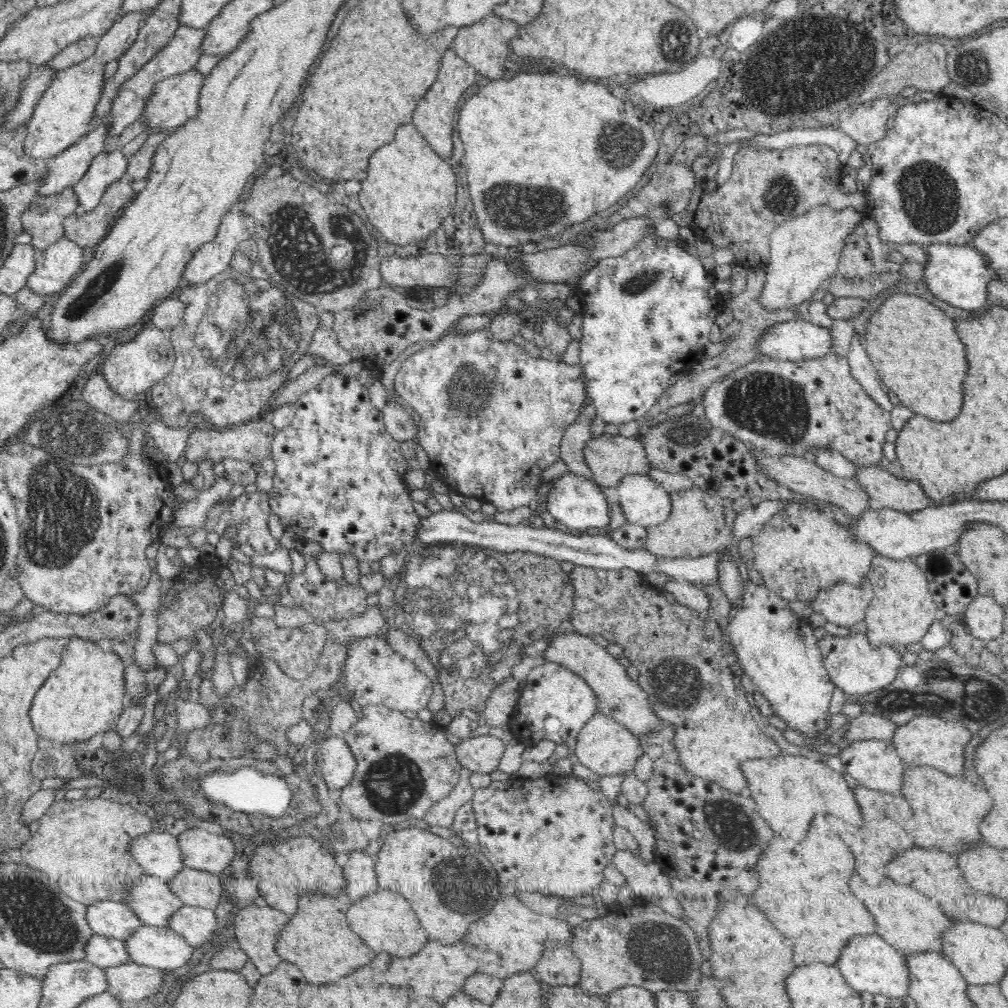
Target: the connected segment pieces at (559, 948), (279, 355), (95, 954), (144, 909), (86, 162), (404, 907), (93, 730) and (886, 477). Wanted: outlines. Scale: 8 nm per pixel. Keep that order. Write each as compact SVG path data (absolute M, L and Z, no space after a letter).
M569 944L547 946L533 971L536 978L551 987L574 987L581 976L581 961Z
M228 268L204 284L188 285L180 290L177 299L185 304L185 315L180 324L168 330L175 349L174 366L146 397L164 425L176 429L187 425L192 412L201 414L206 424L219 429L250 422L264 404L271 403L278 388L288 382L288 372L309 350L320 320L319 309L288 294L272 280L255 278L246 270Z
M98 934L84 946L84 960L104 970L131 963L124 941Z
M145 873L124 882L121 890L122 903L147 926L168 927L172 916L183 906L168 887L167 880Z
M104 121L60 154L44 160L47 167L41 176L37 196L58 196L64 189L72 188L86 174L96 155L105 150L109 137L112 136L108 136Z
M376 892L353 903L347 911L348 925L352 930L356 930L360 939L364 940L374 952L388 952L392 956L408 958L420 952L422 946L426 944L428 936L422 930L420 920L416 918L415 911L404 896L396 894L396 898L394 896L390 898L390 894L386 892Z
M77 635L70 636L66 648L62 651L60 666L50 673L33 698L30 718L34 722L34 730L42 738L48 738L48 745L53 747L88 740L95 734L114 728L116 719L122 714L122 702L126 694L125 665L116 653L104 652L96 641L84 640Z
M881 466L858 467L856 480L869 497L872 509L916 512L932 506L918 481L898 479Z

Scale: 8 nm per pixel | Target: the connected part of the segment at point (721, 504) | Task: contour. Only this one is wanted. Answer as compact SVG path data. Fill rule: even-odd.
M694 486L689 490L669 494L672 510L668 518L658 525L646 528L646 549L662 558L710 556L722 549L728 550L732 538L732 525L736 513L732 501L712 496Z

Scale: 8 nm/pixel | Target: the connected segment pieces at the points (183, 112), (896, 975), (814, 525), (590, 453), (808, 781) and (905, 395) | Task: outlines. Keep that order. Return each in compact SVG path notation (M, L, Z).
M192 69L162 80L155 85L153 94L150 94L150 98L146 100L146 108L138 121L144 124L145 130L149 129L152 133L159 133L160 131L176 129L188 120L192 120L198 112L200 89L202 89L205 78L206 76L202 76L200 71Z
M878 934L856 936L843 949L836 967L846 980L846 983L861 994L882 994L890 998L903 998L908 995L910 983L909 969L906 959L900 951L896 951Z
M788 503L782 513L772 515L752 541L753 559L750 562L753 563L754 569L762 575L764 585L768 589L787 601L813 602L822 589L834 588L836 584L848 584L846 588L860 588L862 579L867 577L876 555L872 547L862 541L856 541L850 535L848 527L840 525L817 508L805 506L802 503Z
M593 437L586 444L584 455L600 488L618 487L624 476L648 475L652 469L639 437Z
M778 752L772 757L757 757L740 762L748 781L747 795L756 803L756 811L782 836L788 836L792 840L800 840L808 828L812 828L808 822L820 814L828 812L832 816L838 816L840 820L846 820L852 828L862 828L862 812L860 806L854 800L852 790L842 775L826 765L824 761L815 761L803 755L787 755Z
M888 294L869 318L863 341L879 378L896 393L902 406L937 422L948 422L960 414L962 382L968 370L966 350L956 331L956 321L936 304L916 295Z

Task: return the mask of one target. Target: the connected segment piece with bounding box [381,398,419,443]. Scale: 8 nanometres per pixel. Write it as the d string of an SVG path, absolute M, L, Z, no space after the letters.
M390 398L381 412L386 431L398 443L412 440L418 436L419 427L414 424L408 412L394 399Z

